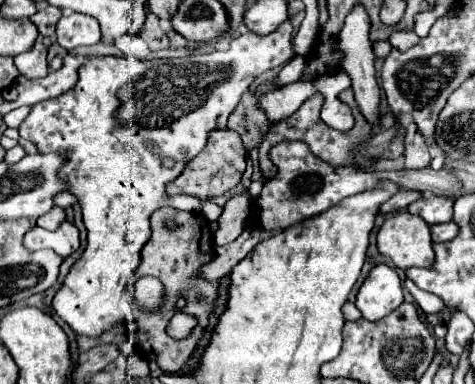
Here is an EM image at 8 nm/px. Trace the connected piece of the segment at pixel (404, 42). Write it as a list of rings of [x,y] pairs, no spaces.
[[[395,31],[389,36],[390,44],[399,50],[407,50],[407,48],[413,47],[417,40],[419,37],[413,31]]]

